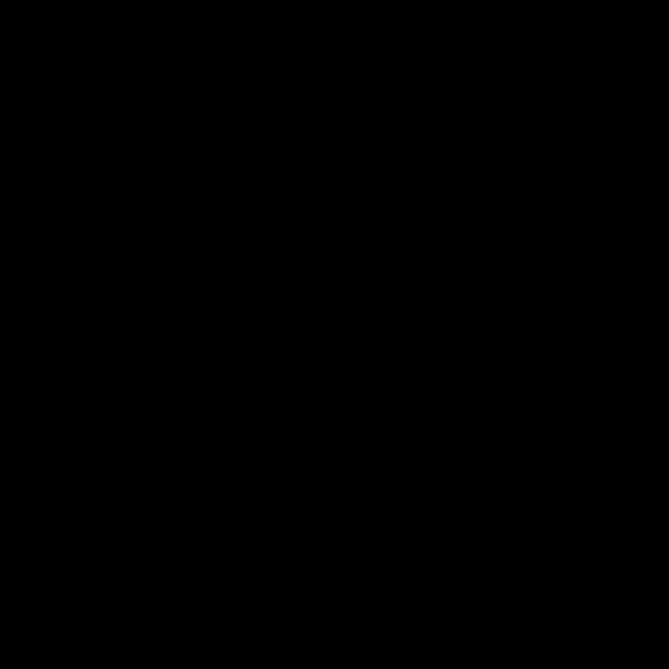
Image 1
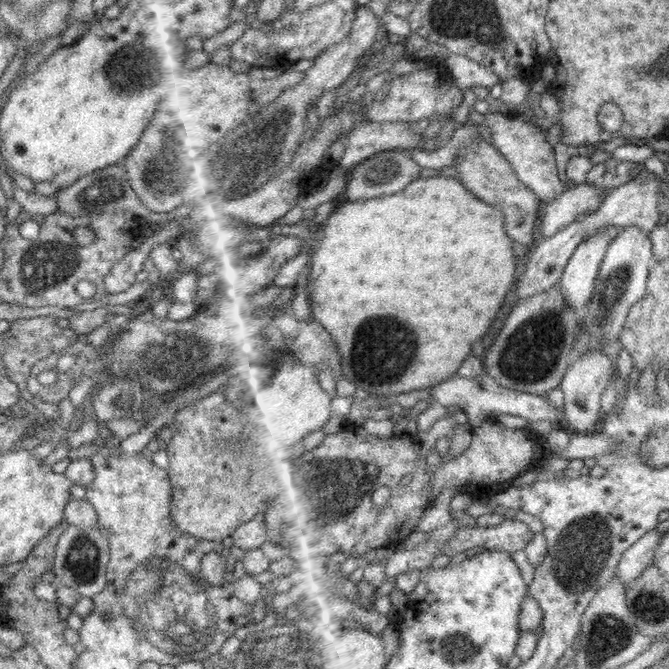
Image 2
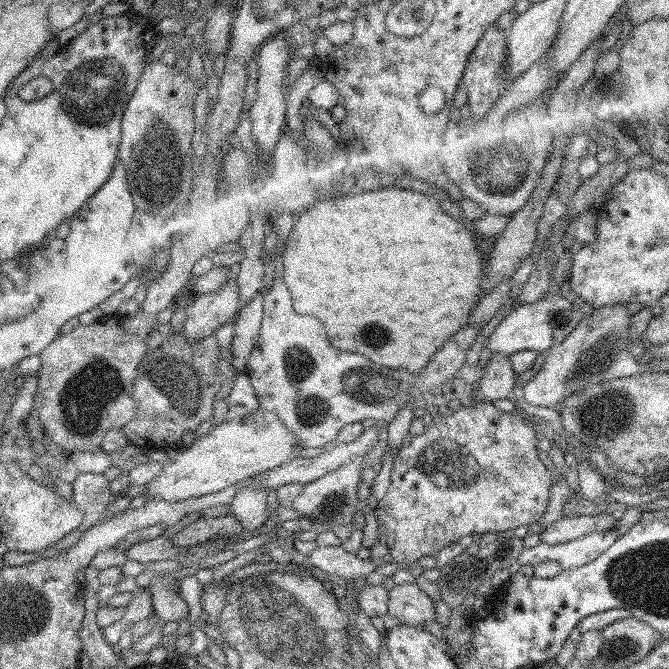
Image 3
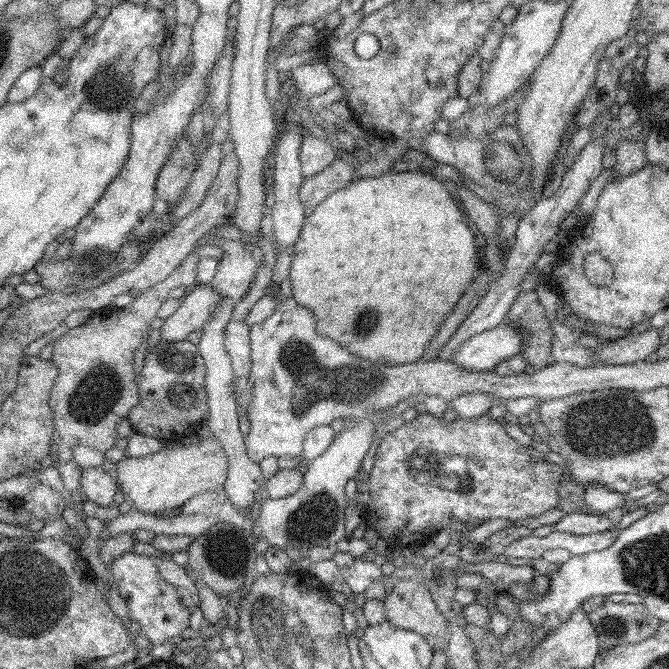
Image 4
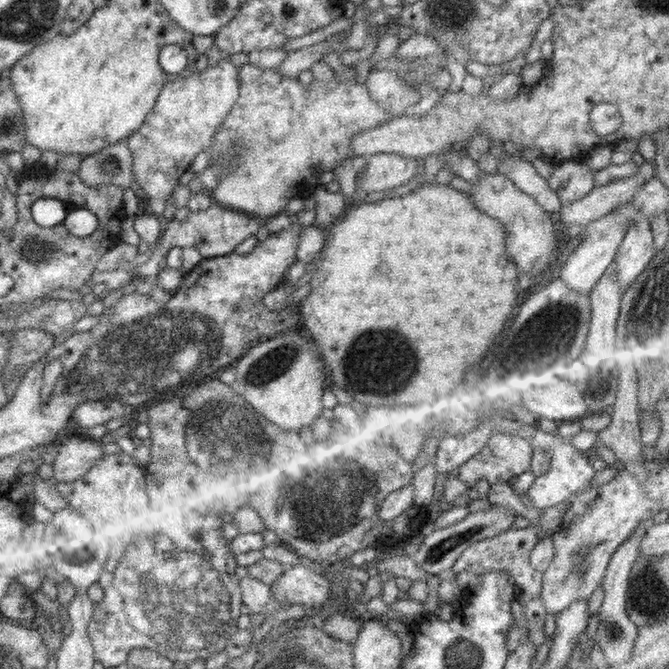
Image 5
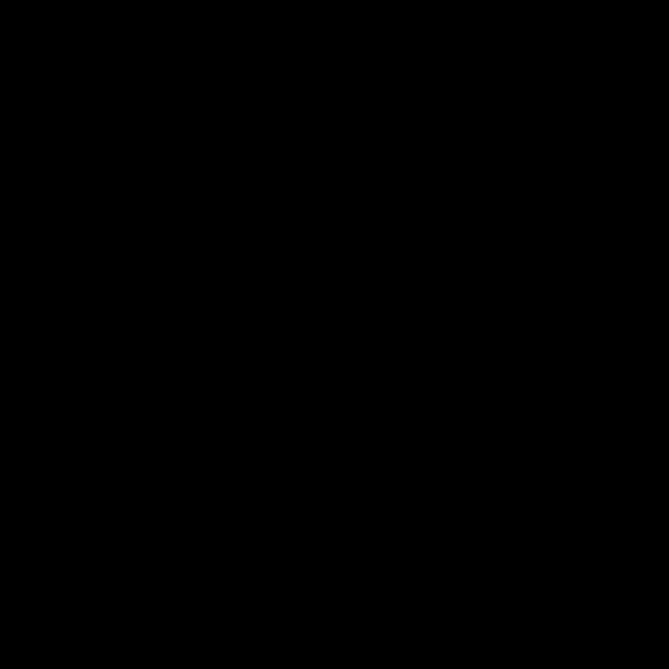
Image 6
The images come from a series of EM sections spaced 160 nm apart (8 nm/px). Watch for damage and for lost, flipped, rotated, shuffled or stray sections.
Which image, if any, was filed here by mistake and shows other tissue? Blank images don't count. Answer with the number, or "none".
none

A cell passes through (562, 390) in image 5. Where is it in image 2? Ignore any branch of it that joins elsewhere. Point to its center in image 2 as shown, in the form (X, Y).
(478, 399)

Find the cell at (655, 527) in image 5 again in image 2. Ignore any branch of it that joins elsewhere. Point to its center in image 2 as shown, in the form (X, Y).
(640, 554)

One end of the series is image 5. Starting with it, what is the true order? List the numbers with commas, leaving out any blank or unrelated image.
5, 2, 3, 4

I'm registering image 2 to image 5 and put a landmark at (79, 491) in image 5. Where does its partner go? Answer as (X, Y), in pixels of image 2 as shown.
(92, 492)

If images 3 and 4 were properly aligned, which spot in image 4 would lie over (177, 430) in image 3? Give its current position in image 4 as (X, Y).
(170, 418)

